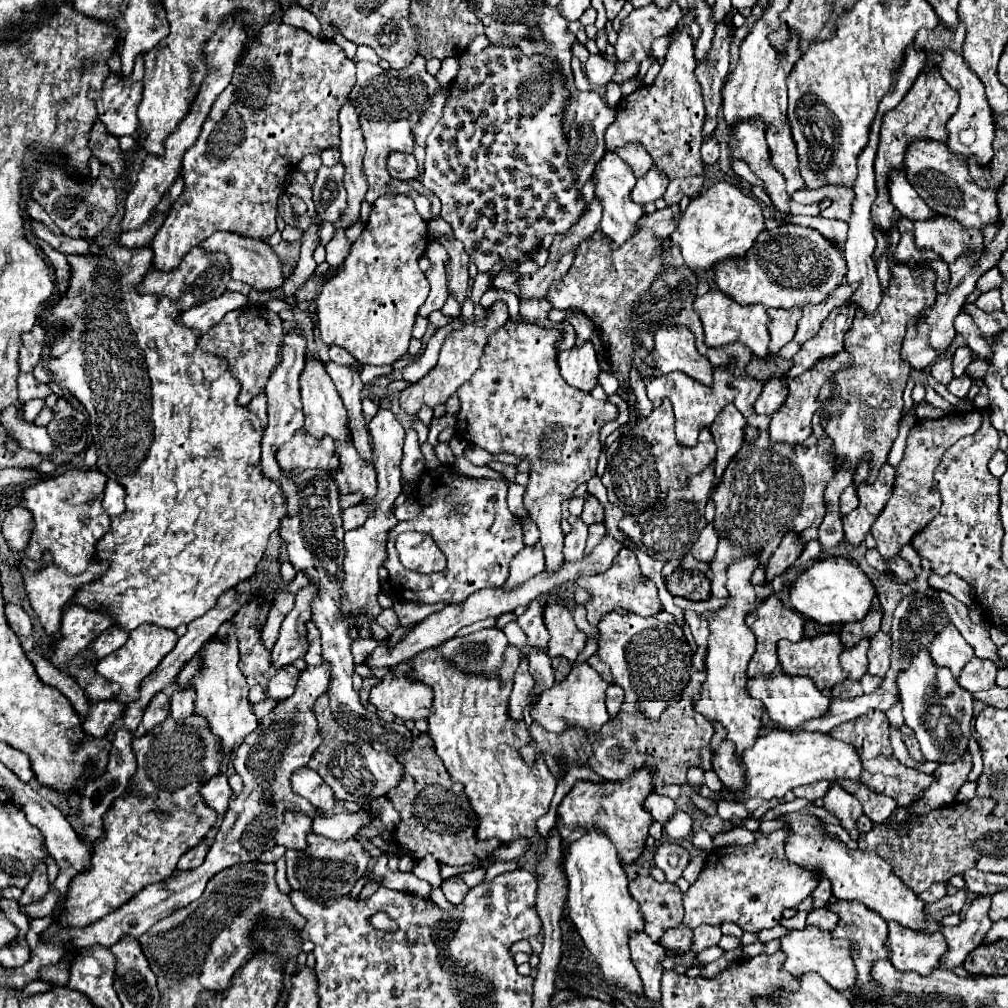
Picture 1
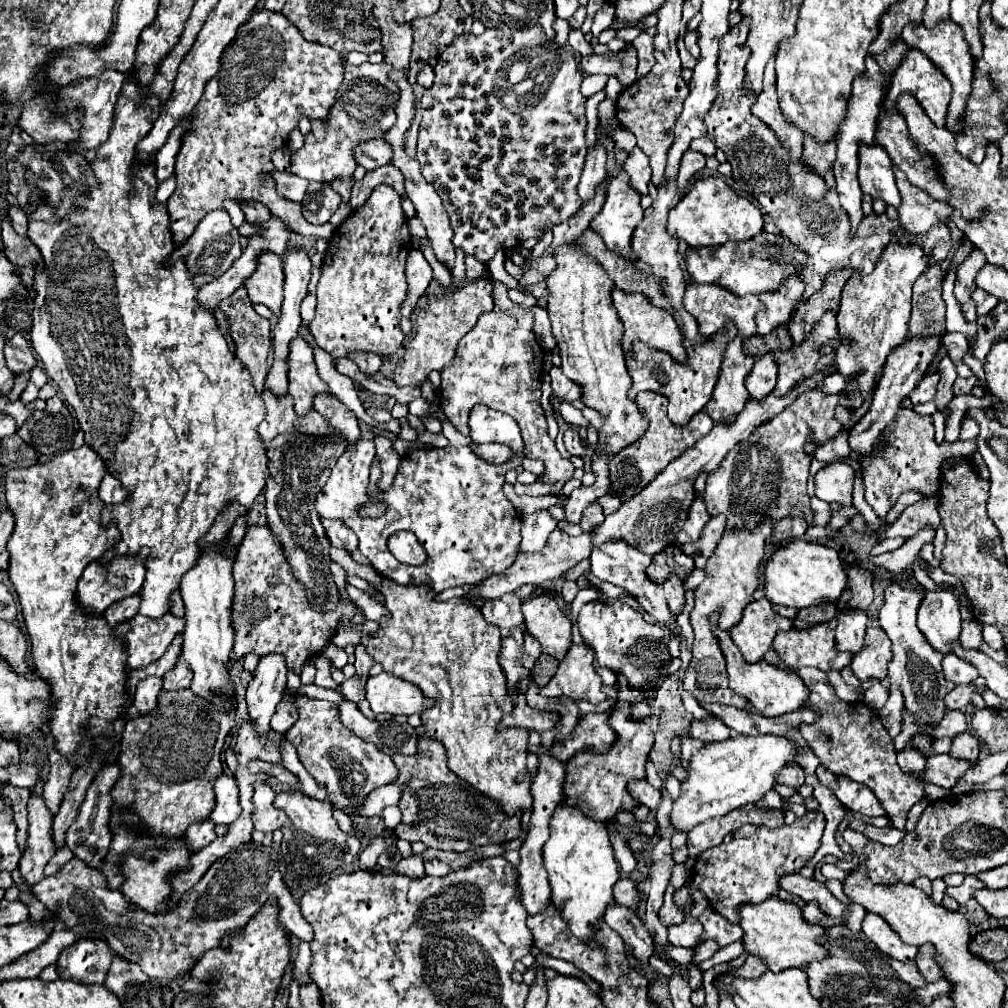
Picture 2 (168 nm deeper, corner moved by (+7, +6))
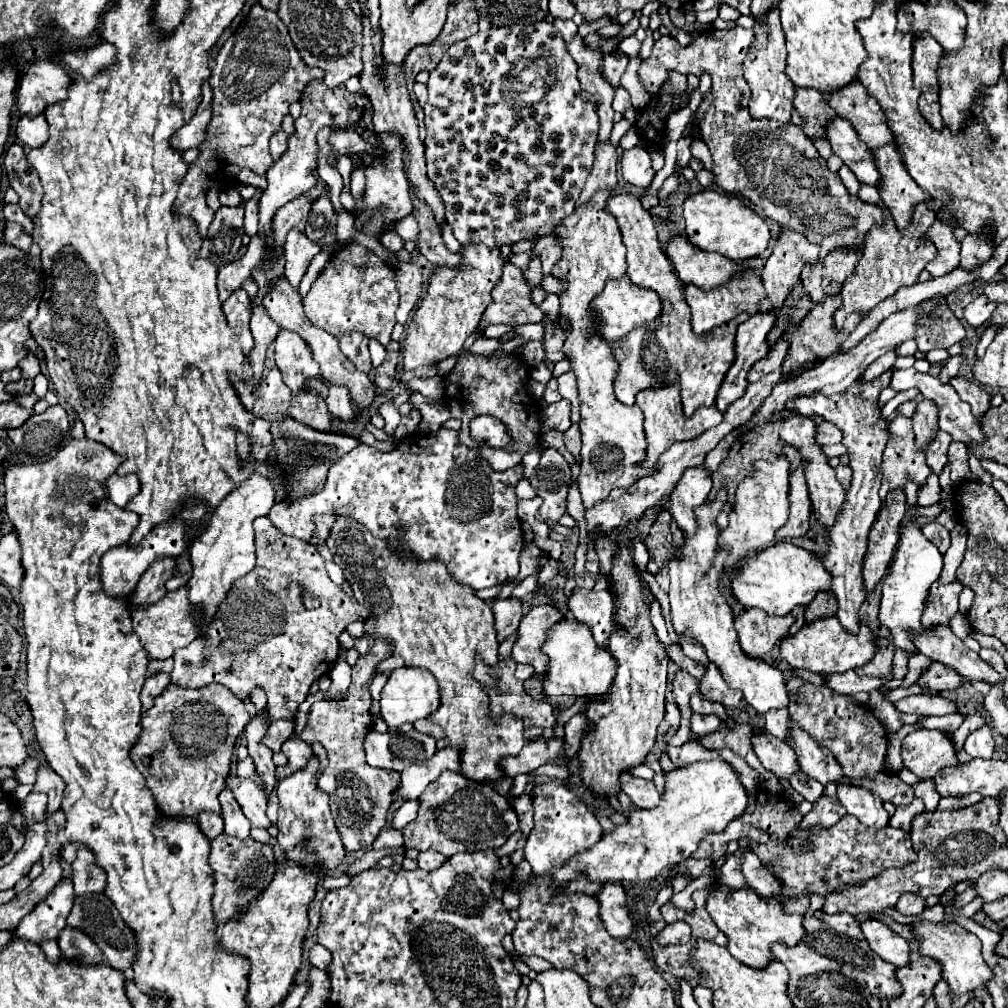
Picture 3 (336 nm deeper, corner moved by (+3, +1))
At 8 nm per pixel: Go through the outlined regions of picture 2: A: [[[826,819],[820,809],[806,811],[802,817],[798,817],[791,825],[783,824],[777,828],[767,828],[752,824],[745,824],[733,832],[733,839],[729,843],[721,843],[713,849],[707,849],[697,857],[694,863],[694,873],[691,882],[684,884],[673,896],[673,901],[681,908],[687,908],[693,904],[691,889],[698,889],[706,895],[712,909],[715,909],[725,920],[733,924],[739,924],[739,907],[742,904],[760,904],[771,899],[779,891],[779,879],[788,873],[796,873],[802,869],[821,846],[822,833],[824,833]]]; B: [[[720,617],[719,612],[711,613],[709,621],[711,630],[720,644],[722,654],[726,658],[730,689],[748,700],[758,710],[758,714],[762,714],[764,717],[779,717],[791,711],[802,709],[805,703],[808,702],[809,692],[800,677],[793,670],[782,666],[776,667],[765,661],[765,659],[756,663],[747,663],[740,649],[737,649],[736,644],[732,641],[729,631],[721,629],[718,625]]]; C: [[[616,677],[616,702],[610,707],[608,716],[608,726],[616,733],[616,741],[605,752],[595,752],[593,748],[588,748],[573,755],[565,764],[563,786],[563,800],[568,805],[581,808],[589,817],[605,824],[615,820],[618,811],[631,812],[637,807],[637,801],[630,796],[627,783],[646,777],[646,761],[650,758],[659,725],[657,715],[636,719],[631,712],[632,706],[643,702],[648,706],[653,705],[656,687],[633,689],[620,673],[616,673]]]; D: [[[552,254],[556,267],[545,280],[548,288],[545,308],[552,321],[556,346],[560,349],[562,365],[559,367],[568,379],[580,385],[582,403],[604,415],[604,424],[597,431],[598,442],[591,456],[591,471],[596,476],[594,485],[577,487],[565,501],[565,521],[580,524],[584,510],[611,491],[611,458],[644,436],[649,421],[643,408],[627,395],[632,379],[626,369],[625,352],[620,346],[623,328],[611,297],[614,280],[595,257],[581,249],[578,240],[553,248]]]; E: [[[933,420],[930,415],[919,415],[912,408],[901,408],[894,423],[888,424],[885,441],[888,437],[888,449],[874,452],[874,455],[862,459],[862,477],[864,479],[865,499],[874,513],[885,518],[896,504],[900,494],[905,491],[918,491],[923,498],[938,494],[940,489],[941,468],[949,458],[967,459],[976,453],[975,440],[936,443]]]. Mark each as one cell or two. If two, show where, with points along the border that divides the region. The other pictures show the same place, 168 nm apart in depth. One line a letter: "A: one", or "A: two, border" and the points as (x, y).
A: one
B: one
C: one
D: one
E: one

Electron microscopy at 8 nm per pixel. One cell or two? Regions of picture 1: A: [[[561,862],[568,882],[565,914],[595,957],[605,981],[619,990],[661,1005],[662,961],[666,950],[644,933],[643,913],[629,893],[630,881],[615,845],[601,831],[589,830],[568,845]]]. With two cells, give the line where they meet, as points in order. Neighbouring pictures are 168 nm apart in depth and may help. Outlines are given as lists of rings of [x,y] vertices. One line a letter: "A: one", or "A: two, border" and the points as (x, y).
A: two, border (643, 931), (633, 933), (628, 946), (630, 958), (643, 985), (644, 996)

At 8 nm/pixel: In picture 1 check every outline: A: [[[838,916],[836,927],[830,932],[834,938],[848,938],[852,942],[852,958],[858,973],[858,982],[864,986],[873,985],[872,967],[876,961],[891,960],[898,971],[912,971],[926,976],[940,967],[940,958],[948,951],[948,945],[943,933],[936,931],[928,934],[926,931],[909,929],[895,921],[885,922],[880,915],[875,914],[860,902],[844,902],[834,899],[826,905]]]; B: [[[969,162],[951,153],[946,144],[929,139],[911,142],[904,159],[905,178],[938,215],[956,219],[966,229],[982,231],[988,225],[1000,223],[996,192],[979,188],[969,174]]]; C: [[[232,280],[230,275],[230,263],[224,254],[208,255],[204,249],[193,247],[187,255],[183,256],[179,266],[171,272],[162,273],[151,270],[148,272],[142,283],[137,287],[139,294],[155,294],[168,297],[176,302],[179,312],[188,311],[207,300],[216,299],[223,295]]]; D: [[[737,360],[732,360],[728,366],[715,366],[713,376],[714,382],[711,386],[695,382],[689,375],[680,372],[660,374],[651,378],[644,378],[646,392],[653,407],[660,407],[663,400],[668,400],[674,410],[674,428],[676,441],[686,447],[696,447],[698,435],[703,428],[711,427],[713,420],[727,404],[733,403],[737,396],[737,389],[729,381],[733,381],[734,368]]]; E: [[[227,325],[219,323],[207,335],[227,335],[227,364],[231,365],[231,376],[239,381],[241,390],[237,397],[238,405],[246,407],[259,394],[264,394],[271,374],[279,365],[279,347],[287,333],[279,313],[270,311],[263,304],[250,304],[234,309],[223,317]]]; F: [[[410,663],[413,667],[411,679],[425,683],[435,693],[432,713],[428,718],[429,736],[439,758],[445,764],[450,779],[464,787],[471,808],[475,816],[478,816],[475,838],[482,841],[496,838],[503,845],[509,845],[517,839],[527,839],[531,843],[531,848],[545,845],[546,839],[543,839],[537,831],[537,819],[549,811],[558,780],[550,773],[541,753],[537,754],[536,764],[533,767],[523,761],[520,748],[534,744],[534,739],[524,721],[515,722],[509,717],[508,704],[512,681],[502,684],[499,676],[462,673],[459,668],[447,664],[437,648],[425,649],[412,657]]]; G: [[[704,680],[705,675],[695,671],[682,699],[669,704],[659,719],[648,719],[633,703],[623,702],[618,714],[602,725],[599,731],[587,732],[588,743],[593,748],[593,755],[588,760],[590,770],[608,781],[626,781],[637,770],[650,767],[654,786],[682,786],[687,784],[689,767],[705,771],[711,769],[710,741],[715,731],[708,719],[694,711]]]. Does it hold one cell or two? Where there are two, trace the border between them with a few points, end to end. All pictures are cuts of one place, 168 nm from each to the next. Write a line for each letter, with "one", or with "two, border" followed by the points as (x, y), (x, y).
A: two, border (888, 922), (887, 948), (890, 951), (890, 959)
B: one
C: one
D: one
E: one
F: one
G: one

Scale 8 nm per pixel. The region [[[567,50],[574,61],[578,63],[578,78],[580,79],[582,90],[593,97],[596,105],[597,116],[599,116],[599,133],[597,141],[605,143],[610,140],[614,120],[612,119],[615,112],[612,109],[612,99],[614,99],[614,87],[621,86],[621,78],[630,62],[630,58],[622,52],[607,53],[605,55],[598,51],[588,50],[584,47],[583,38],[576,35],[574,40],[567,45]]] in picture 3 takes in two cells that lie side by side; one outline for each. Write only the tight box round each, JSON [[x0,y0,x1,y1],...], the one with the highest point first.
[[567,35,615,143],[602,52,630,87]]

